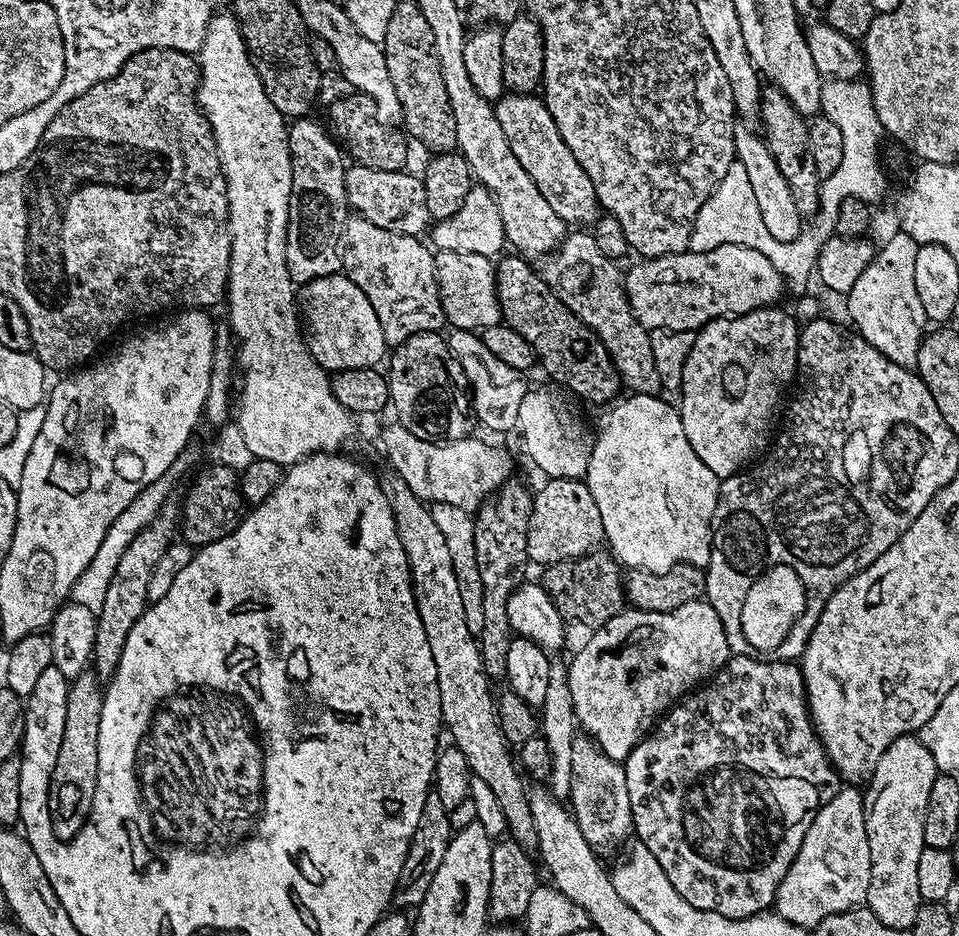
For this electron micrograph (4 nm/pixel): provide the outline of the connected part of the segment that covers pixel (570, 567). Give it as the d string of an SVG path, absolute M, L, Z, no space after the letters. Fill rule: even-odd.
M597 550L577 560L560 560L557 564L547 565L543 572L542 583L546 594L550 594L554 606L558 606L558 614L562 614L569 625L585 624L588 630L595 630L606 626L610 618L625 611L626 593L623 583L626 576L620 561L611 551Z

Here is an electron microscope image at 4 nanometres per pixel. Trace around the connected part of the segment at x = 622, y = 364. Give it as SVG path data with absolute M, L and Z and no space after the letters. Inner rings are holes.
M572 230L565 235L564 243L548 256L543 264L542 275L545 282L550 286L550 290L554 290L556 297L579 320L586 322L586 326L590 326L590 330L594 330L594 334L598 334L602 346L606 346L606 350L620 375L621 385L632 394L660 396L662 378L658 378L658 370L654 363L654 349L650 346L652 333L642 326L642 322L638 322L638 318L632 312L628 296L624 292L624 276L622 272L616 269L619 268L617 261L606 259L602 254L602 250L598 250L595 238L587 231Z

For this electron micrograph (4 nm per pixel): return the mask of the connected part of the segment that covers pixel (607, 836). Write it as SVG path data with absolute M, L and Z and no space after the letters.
M577 734L574 746L570 746L568 800L570 811L578 822L578 830L582 830L582 838L590 842L595 852L605 854L604 852L612 852L615 848L623 849L629 843L634 829L630 810L630 790L626 790L626 770L615 755L599 748L595 740L587 734Z

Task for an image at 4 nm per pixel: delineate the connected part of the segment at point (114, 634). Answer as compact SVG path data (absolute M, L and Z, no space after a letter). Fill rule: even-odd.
M168 499L158 510L154 522L150 522L150 526L141 530L138 538L134 538L134 542L126 546L118 566L114 569L114 578L110 578L102 610L96 613L96 633L90 668L101 681L111 680L112 675L118 670L118 662L122 662L122 650L126 647L126 638L129 637L130 630L134 630L134 622L142 618L142 614L149 606L147 591L150 577L153 576L154 566L157 565L159 558L177 539L181 515L181 505L177 501L175 504L175 499Z

